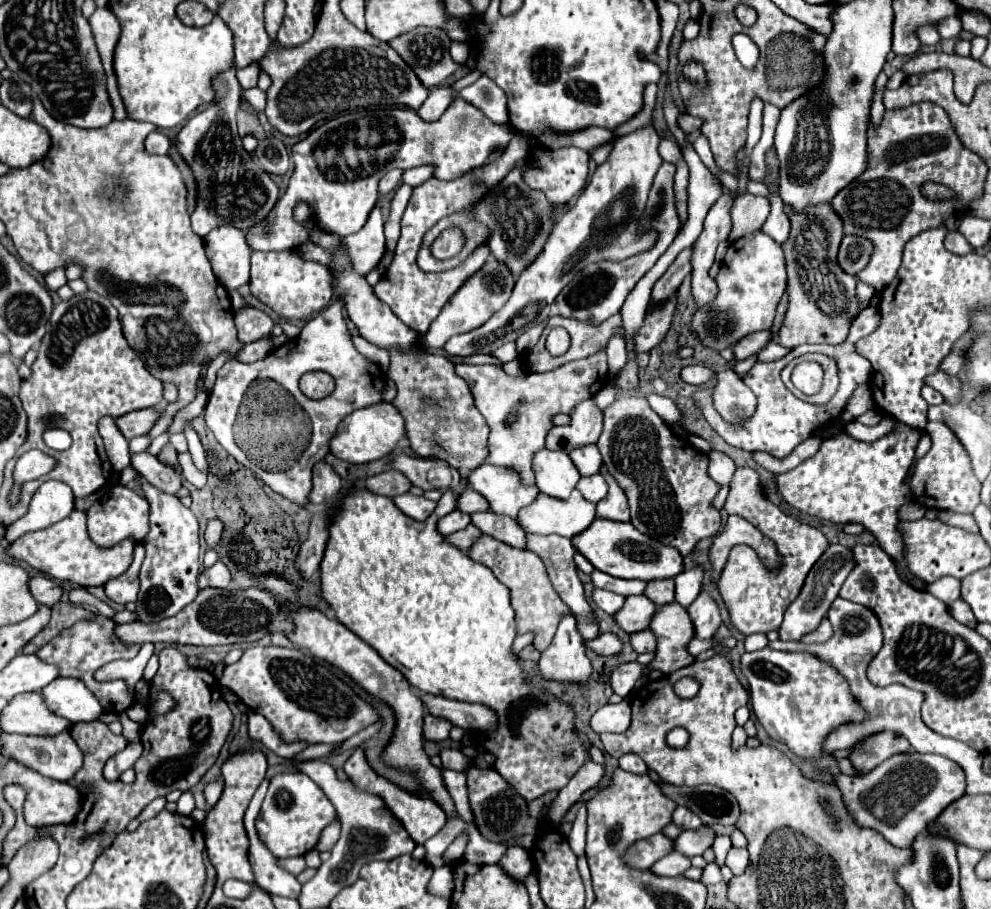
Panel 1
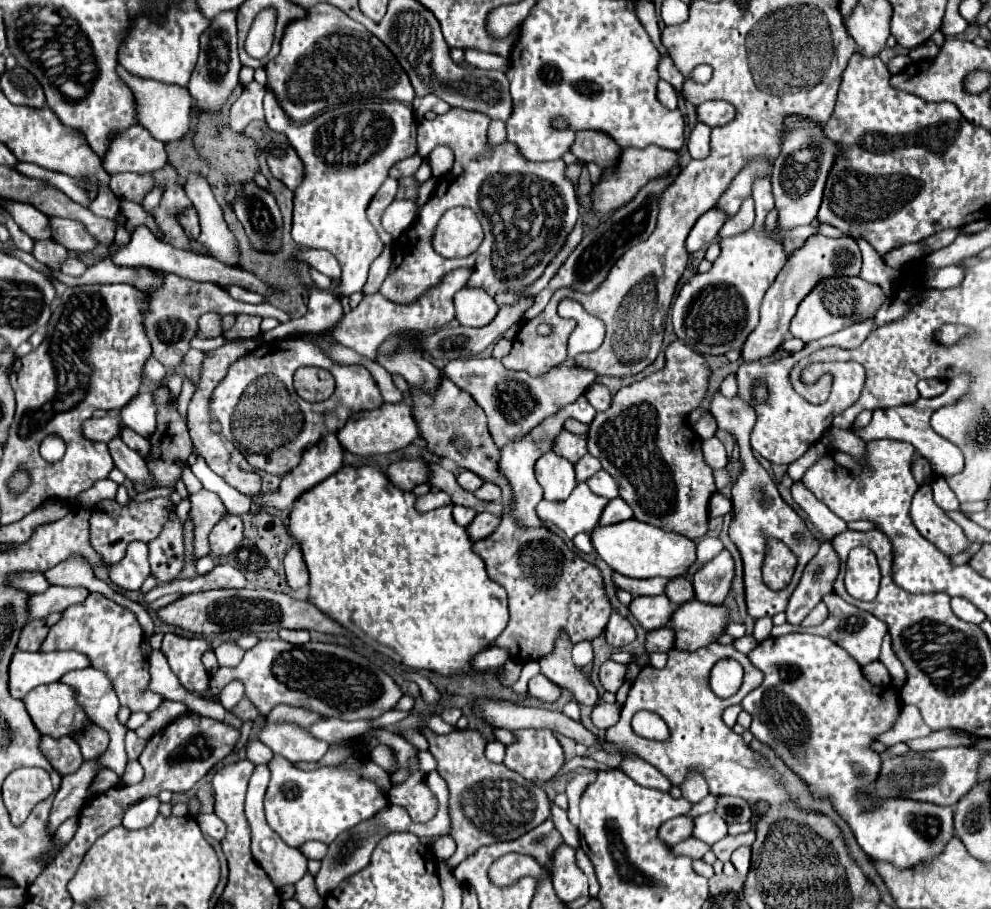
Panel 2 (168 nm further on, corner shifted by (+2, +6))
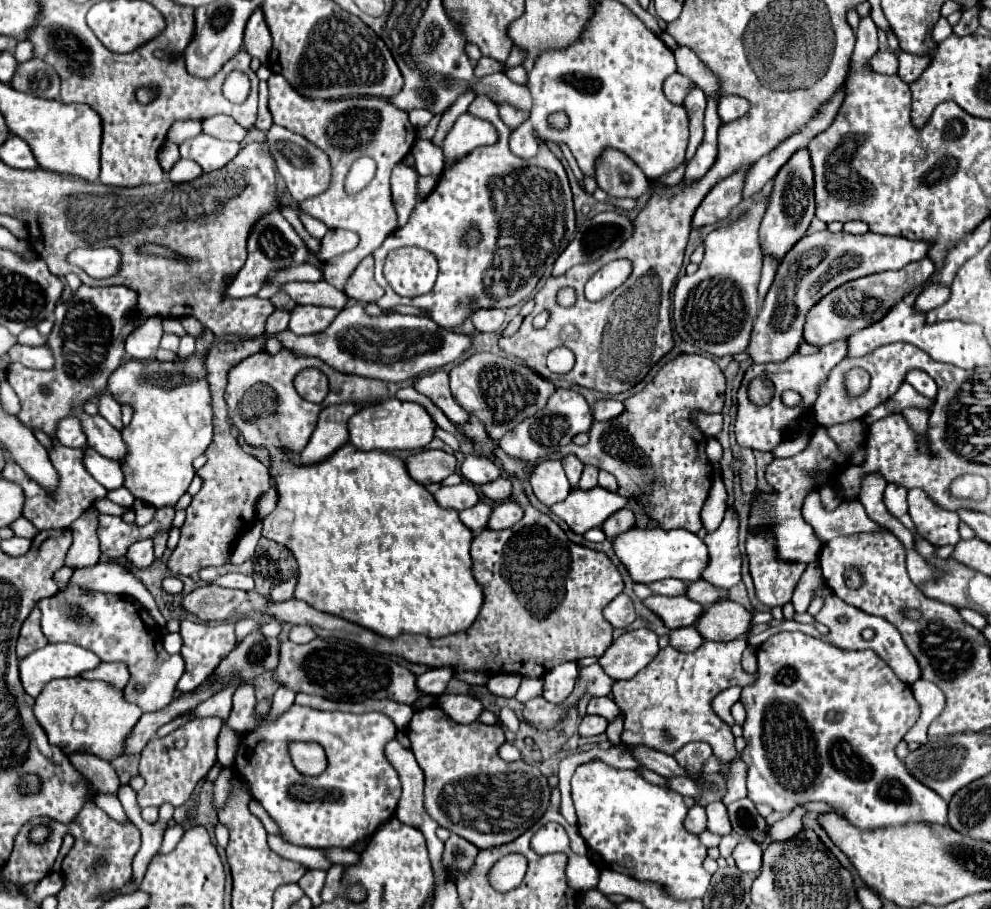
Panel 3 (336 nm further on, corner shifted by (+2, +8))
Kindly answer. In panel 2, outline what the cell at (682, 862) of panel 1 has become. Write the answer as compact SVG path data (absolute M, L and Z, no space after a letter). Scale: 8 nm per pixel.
M689 837L689 839L685 839L683 843L677 843L677 845L673 847L673 853L675 853L675 855L685 855L685 857L691 857L691 859L701 859L709 849L711 849L711 847L709 847L707 843L701 843L699 839Z

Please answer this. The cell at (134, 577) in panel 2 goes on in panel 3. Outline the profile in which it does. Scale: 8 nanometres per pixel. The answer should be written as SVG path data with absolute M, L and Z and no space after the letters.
M143 539L143 541L137 541L129 547L127 551L127 559L137 565L137 567L147 567L151 565L151 561L155 559L153 555L153 541L151 539Z

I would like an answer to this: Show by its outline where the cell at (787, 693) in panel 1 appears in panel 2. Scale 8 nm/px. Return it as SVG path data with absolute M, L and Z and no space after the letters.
M791 633L783 637L769 637L759 643L747 657L765 675L763 683L741 701L743 709L753 715L751 733L759 741L771 745L781 755L785 765L791 767L811 787L811 791L815 791L819 797L831 799L839 815L851 825L861 849L871 859L885 861L897 869L901 867L901 871L919 867L941 855L949 839L955 837L951 807L913 803L907 799L887 799L881 801L875 811L867 813L857 799L857 789L873 783L873 779L879 775L881 759L875 751L869 749L869 743L873 743L879 733L893 727L901 705L897 691L891 685L871 685L853 657L849 657L831 639L817 635Z

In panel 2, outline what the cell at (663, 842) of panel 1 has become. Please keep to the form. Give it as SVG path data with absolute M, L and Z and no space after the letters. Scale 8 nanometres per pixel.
M675 817L675 819L669 819L667 823L663 823L659 827L657 837L667 847L673 847L673 845L689 839L691 837L691 829L693 829L693 819L689 819L689 817Z

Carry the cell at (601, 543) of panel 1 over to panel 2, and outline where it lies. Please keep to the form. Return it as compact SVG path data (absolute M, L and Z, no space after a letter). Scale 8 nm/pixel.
M637 519L621 521L615 525L597 525L591 533L591 543L599 553L599 557L613 571L635 579L647 579L647 577L673 579L685 575L695 559L695 543L691 539L683 539L681 535L663 531Z

